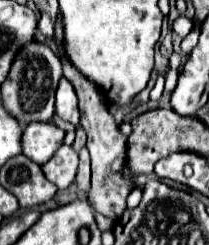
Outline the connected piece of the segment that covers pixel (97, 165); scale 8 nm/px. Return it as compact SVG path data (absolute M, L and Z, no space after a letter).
M61 16L55 24L55 40L59 46L59 58L63 62L63 76L73 84L77 98L79 98L79 110L81 110L81 126L87 130L87 148L91 152L91 190L89 190L89 202L93 208L107 218L117 220L125 210L125 200L133 188L133 178L123 178L123 166L125 166L125 142L127 136L119 132L119 126L115 124L113 116L107 112L107 102L97 84L91 84L91 80L85 80L81 72L77 72L69 60L65 60L65 38L61 28Z

